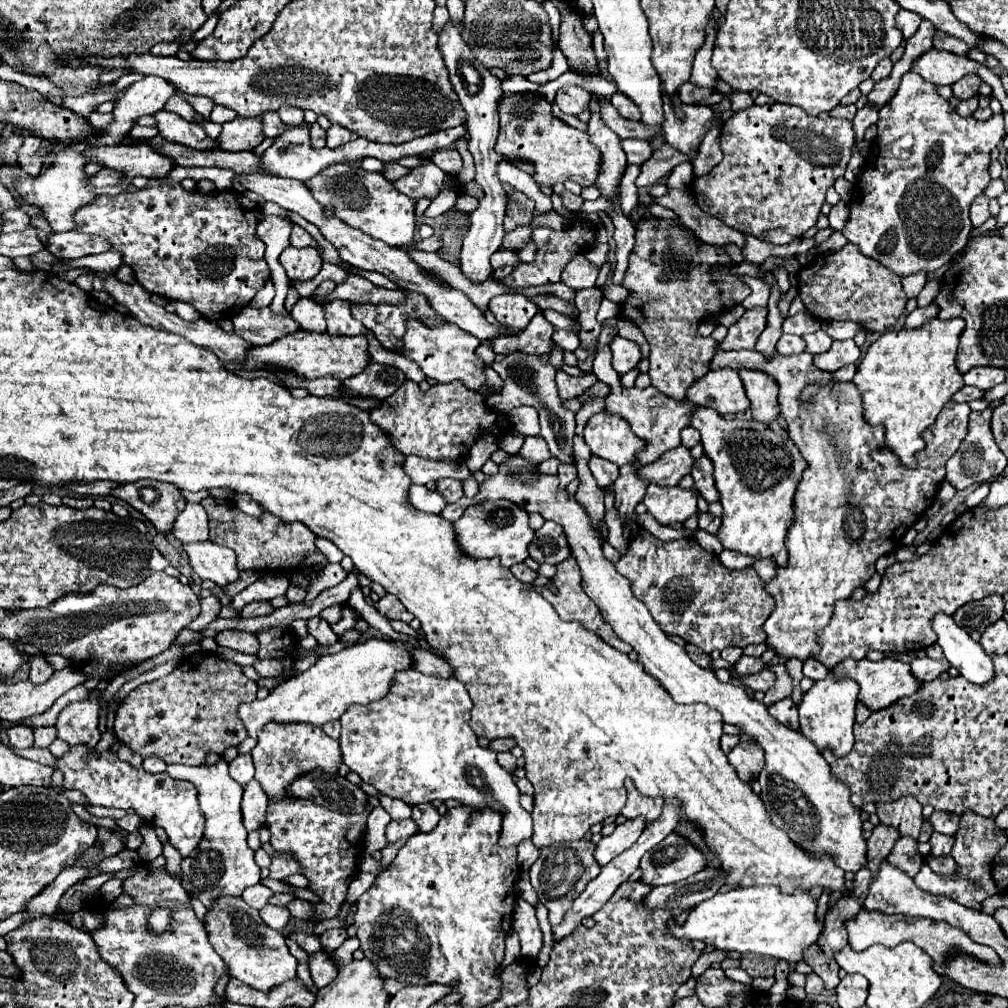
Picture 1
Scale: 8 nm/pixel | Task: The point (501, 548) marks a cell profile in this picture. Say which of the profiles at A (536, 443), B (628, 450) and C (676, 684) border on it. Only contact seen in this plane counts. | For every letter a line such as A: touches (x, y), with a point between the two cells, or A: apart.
A: apart
B: apart
C: touches (502, 498)

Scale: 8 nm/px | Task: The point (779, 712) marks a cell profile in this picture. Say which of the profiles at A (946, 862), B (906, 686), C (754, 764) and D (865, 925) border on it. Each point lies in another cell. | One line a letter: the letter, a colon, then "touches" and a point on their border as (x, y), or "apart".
A: apart
B: apart
C: apart
D: apart

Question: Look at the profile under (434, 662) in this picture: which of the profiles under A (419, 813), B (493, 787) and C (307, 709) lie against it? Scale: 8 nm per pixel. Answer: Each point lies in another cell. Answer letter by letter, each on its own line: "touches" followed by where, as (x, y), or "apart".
A: apart
B: touches (430, 675)
C: touches (412, 657)

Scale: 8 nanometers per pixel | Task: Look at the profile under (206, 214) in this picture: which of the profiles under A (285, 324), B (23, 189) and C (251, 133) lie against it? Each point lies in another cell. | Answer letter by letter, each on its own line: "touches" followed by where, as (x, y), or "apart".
A: touches (239, 311)
B: touches (78, 209)
C: apart

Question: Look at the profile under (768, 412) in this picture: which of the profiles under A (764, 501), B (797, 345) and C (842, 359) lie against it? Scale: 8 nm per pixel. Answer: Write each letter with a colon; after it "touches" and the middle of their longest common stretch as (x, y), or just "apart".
A: touches (760, 422)
B: apart
C: apart

